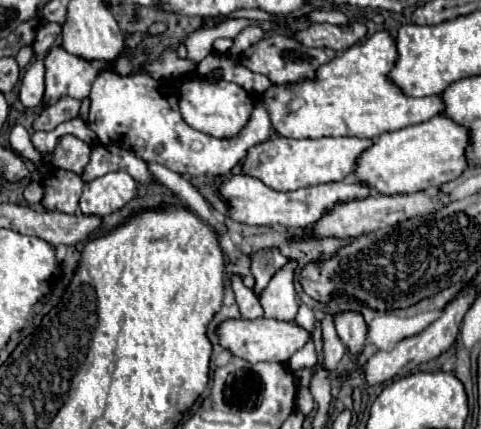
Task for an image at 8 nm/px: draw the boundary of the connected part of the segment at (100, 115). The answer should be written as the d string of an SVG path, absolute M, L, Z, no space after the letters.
M106 70L92 84L88 128L106 146L118 144L146 162L156 162L188 176L228 174L238 160L246 156L246 148L274 136L270 118L260 104L254 106L250 120L234 138L216 138L194 130L182 120L182 116L178 116L178 97L173 87L146 74L118 76L116 72Z

